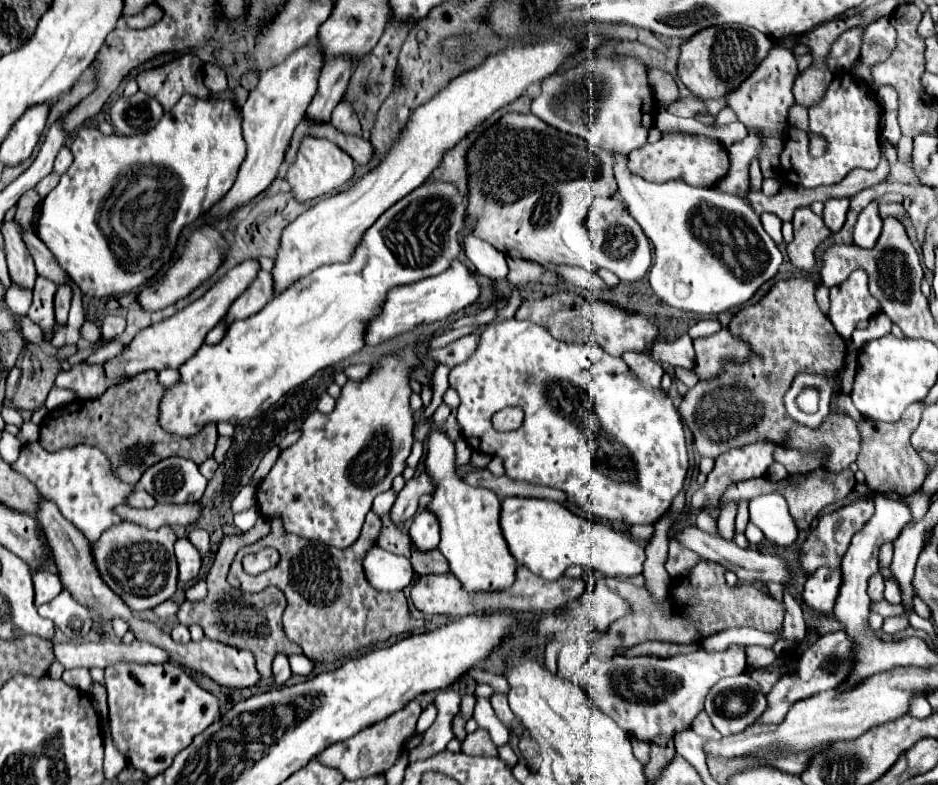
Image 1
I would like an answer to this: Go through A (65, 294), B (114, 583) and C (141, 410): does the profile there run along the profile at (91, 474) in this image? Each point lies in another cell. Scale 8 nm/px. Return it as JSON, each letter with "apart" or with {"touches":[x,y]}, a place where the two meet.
{"A":"apart","B":{"touches":[107,530]},"C":{"touches":[94,447]}}

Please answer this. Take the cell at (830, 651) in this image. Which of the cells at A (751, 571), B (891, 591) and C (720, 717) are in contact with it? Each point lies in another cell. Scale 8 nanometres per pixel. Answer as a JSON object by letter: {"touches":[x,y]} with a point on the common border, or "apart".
{"A":"apart","B":"apart","C":{"touches":[764,710]}}

